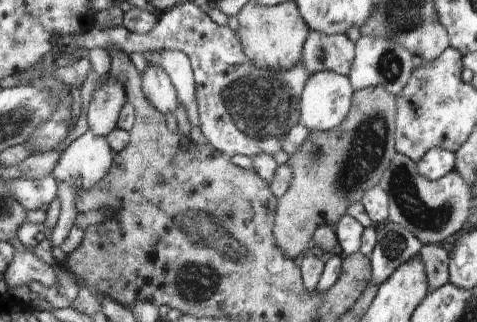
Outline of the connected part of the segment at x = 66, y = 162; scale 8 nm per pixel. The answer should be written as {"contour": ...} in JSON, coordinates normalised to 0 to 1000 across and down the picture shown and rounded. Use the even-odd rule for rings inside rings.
{"contour":[[[184,404],[172,422],[155,432],[155,441],[132,466],[117,516],[109,525],[107,543],[119,559],[119,612],[126,618],[124,680],[107,720],[107,761],[126,764],[147,708],[155,702],[161,652],[161,606],[178,590],[193,584],[205,562],[214,559],[237,522],[239,466],[229,450],[224,425],[199,419]]]}

